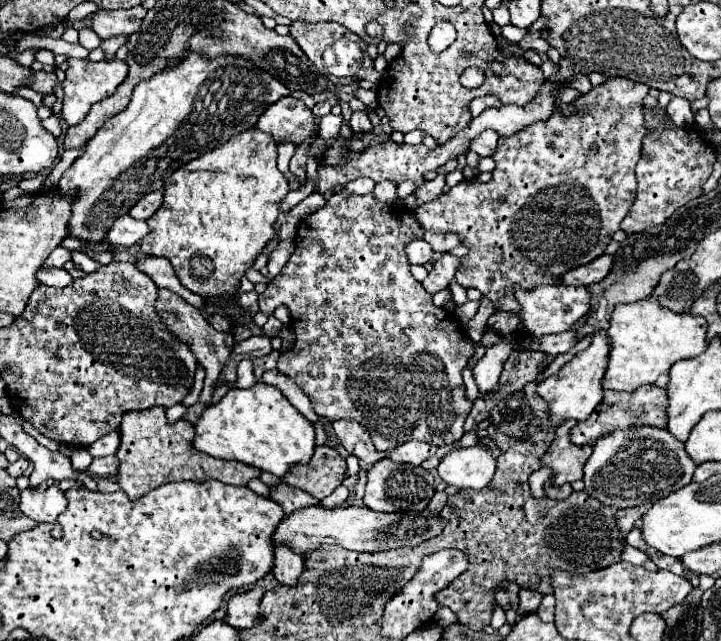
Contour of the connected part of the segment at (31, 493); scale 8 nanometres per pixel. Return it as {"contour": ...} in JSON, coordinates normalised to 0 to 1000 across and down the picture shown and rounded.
{"contour":[[[79,755],[62,764],[49,764],[49,761],[29,764],[29,799],[46,808],[49,814],[74,817],[90,793],[93,793],[93,777]]]}

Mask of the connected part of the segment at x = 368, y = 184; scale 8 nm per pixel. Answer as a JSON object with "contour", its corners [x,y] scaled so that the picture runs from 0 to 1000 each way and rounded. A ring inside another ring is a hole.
{"contour":[[[498,278],[498,281],[490,281],[490,284],[479,287],[477,293],[484,300],[492,300],[492,303],[509,303],[509,300],[517,300],[517,290],[520,290],[517,281]]]}

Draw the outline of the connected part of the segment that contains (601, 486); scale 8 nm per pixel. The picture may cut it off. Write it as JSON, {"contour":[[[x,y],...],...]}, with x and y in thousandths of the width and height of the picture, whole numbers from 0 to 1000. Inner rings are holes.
{"contour":[[[878,665],[872,671],[842,674],[825,690],[822,708],[811,724],[809,752],[811,764],[831,783],[856,793],[875,793],[920,777],[953,758],[964,730],[967,724],[956,715],[947,693],[925,671],[906,665]]]}

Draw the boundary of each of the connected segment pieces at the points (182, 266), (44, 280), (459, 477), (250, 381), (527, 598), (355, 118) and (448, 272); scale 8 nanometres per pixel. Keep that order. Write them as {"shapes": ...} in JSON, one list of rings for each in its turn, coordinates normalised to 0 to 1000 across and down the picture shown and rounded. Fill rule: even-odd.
{"shapes":[[[[354,200],[343,209],[329,209],[326,215],[320,215],[320,222],[248,262],[229,284],[226,321],[212,334],[209,343],[204,343],[204,349],[209,353],[209,365],[198,371],[196,390],[207,399],[232,402],[243,418],[248,440],[262,456],[282,465],[323,465],[340,424],[351,415],[354,402],[362,396],[370,378],[384,368],[381,346],[387,337],[387,315],[401,300],[401,290],[381,250],[381,222],[376,222],[373,209],[365,209]]],[[[60,415],[54,424],[51,424],[51,437],[62,446],[74,446],[74,449],[87,449],[87,446],[96,446],[98,443],[98,431],[96,424],[90,424],[87,418],[71,418],[71,415]]],[[[662,690],[653,699],[637,699],[620,708],[609,724],[609,743],[620,758],[631,758],[637,764],[673,761],[687,736],[687,715],[678,699]]],[[[343,559],[343,562],[334,562],[331,568],[331,577],[329,577],[329,596],[326,602],[331,605],[345,605],[356,596],[356,590],[351,587],[351,565]]],[[[723,920],[720,924],[720,949],[717,949],[717,967],[731,961],[731,958],[739,958],[750,939],[750,927],[742,927],[742,920]]],[[[490,175],[484,197],[490,206],[517,206],[517,193],[506,175]]],[[[614,396],[603,412],[601,412],[601,421],[595,424],[592,437],[587,440],[587,449],[595,456],[595,459],[603,459],[603,456],[612,456],[623,446],[623,440],[628,437],[631,424],[634,424],[634,415],[637,415],[637,402],[626,399],[626,396]]]]}

